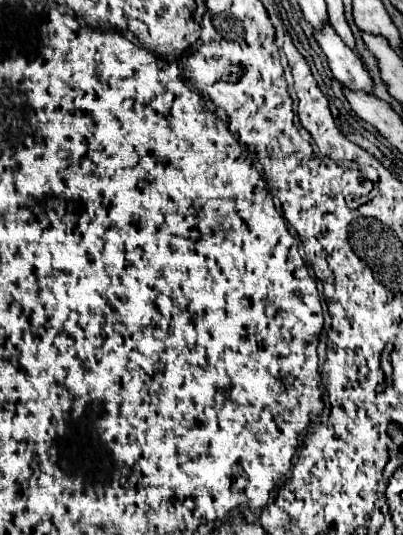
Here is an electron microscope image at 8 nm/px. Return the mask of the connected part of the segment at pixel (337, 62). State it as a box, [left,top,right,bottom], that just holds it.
[314,23,372,93]

